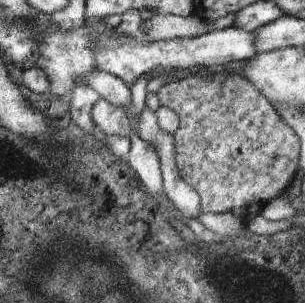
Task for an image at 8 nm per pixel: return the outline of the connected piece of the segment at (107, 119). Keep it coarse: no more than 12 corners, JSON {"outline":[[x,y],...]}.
{"outline":[[101,99],[91,109],[95,125],[106,136],[128,137],[124,109]]}

